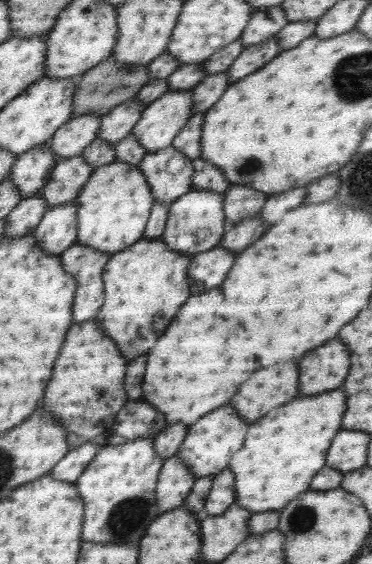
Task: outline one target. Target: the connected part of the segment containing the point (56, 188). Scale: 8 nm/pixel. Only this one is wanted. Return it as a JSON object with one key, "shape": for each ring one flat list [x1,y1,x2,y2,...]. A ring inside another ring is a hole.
{"shape":[[79,155,57,162,50,179,40,191,42,200,47,202,49,208,76,201,92,172,93,168,87,165]]}

